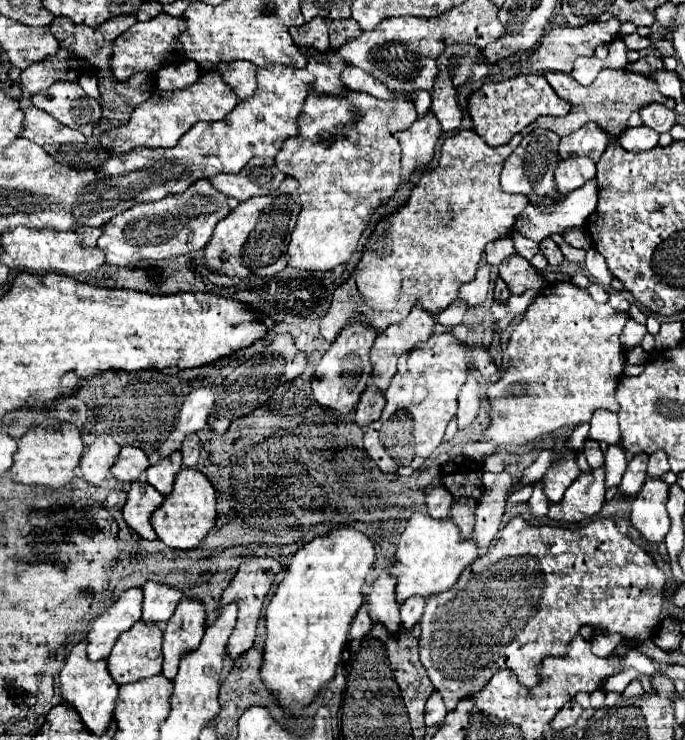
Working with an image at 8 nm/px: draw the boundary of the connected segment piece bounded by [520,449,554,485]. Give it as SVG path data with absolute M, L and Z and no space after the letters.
M544 449L544 451L540 451L538 459L524 471L524 475L522 475L522 479L520 479L520 485L540 481L540 479L546 475L546 469L548 469L550 463L552 463L552 457L554 457L552 449Z

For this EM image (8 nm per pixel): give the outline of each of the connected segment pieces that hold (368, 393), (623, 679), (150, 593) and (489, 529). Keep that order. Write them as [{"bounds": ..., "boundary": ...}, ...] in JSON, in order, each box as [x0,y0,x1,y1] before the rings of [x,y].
[{"bounds":[354,385,386,425],"boundary":[[[368,385],[356,405],[356,415],[354,415],[354,421],[358,425],[368,425],[376,419],[380,419],[380,413],[386,405],[386,397],[384,393],[376,387],[376,385]]]},{"bounds":[602,671,652,695],"boundary":[[[622,671],[622,673],[616,673],[614,677],[608,677],[602,691],[604,691],[604,693],[618,693],[618,695],[622,695],[624,689],[626,689],[626,685],[628,685],[632,679],[640,679],[642,685],[644,685],[644,691],[652,691],[648,677],[640,675],[638,671]]]},{"bounds":[142,581,182,623],"boundary":[[[146,581],[142,619],[146,623],[166,623],[172,617],[180,599],[182,591],[176,585]]]},{"bounds":[474,471,514,549],"boundary":[[[508,471],[484,473],[482,481],[484,481],[484,493],[476,507],[474,539],[482,549],[486,549],[500,531],[506,501],[514,489],[514,481]]]}]

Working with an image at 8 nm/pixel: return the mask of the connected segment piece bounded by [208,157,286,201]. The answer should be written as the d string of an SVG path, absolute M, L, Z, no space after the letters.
M254 157L248 161L242 173L224 173L208 177L210 185L224 193L226 197L234 197L238 201L246 201L254 195L268 195L278 189L286 175L276 169L272 159Z

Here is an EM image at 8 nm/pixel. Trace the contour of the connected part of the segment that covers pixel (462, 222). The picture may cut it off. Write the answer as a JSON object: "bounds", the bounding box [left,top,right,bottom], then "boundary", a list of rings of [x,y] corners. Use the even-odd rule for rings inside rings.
{"bounds":[320,129,532,341],"boundary":[[[462,129],[444,141],[444,145],[440,149],[438,167],[422,171],[422,177],[416,183],[416,187],[412,189],[408,201],[402,207],[398,207],[394,213],[382,217],[374,225],[374,231],[368,237],[368,243],[364,247],[364,253],[362,253],[356,269],[334,291],[332,305],[330,305],[328,313],[322,317],[320,331],[322,331],[324,339],[334,341],[336,335],[342,331],[342,327],[350,321],[350,317],[352,319],[360,317],[360,319],[368,321],[376,331],[382,331],[388,325],[402,321],[410,313],[410,309],[416,301],[420,301],[420,305],[426,311],[440,313],[454,299],[458,299],[460,287],[474,279],[476,265],[484,253],[484,247],[490,241],[506,237],[512,231],[516,217],[530,203],[528,197],[516,197],[512,193],[504,193],[500,187],[502,163],[506,161],[506,157],[514,151],[518,141],[528,131],[532,131],[532,129],[524,129],[522,133],[516,133],[508,143],[492,147],[492,149],[486,149],[486,143],[480,143],[480,135],[476,135],[470,129]],[[436,209],[440,209],[440,211],[448,209],[454,213],[450,227],[440,227],[438,223],[434,223],[436,215],[432,215],[432,213]]]}

